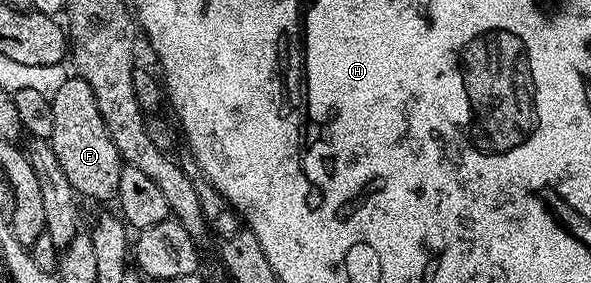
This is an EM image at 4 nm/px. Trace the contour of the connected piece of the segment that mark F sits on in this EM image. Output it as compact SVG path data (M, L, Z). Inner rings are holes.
M69 76L50 100L53 108L53 132L49 141L76 195L83 200L92 198L95 202L118 199L121 172L125 163L119 157L105 128L105 120L101 120L93 88L89 88L83 78Z

